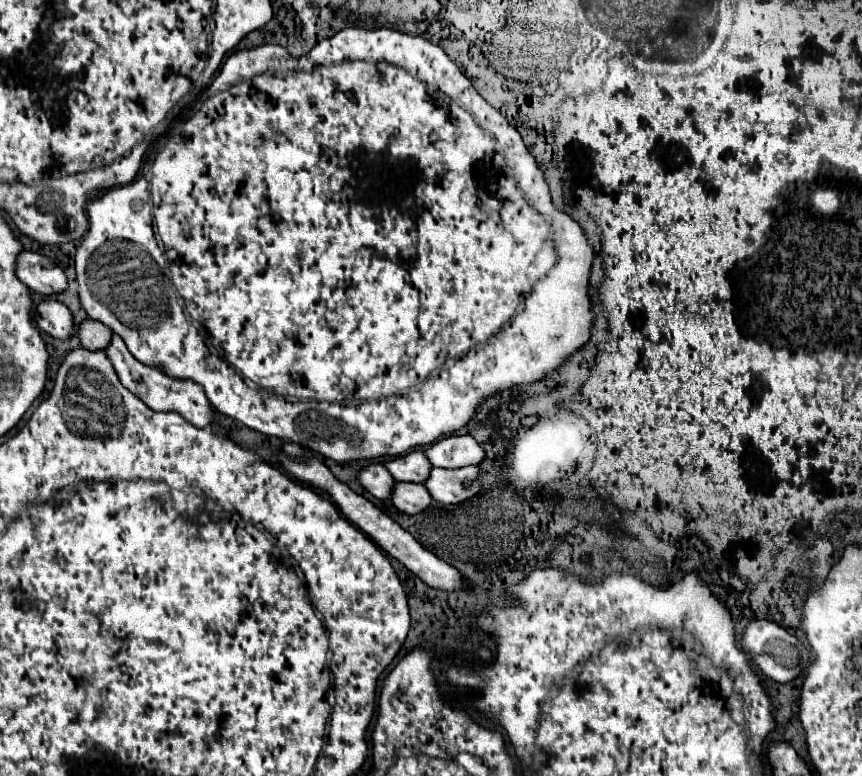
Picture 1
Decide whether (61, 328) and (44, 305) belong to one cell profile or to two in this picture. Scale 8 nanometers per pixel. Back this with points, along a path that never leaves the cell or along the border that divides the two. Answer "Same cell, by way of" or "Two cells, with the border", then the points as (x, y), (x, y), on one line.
Same cell, by way of (55, 317)

